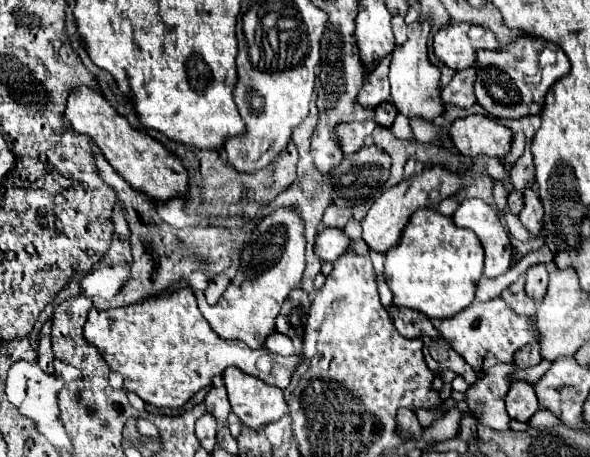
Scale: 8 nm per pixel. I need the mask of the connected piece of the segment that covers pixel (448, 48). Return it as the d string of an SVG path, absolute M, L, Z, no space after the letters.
M448 23L434 35L434 55L450 69L460 71L474 63L476 49L498 49L496 37L486 29L480 39L470 35L472 25Z

